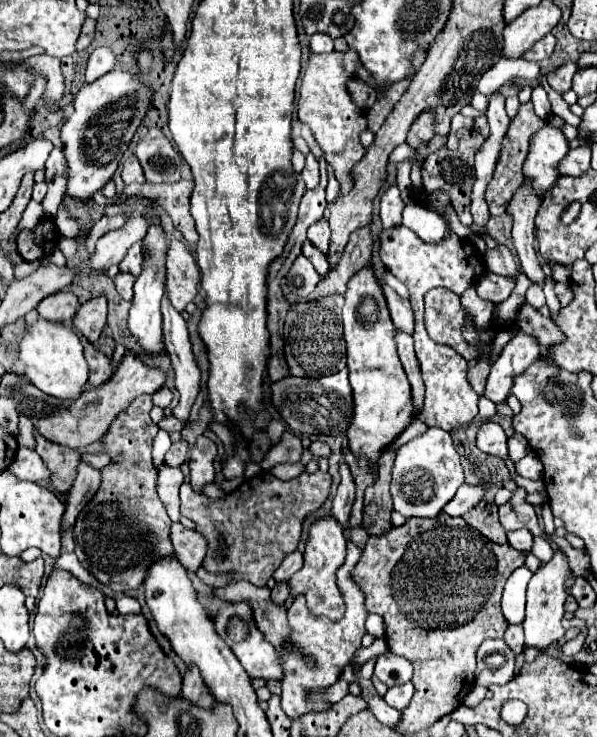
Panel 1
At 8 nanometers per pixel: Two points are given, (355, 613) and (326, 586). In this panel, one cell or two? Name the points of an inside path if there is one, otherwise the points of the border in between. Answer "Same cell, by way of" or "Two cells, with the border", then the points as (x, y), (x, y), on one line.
Two cells, with the border (317, 615), (326, 616), (326, 618), (333, 621), (338, 621), (342, 618), (345, 612), (345, 604), (337, 585), (336, 574), (343, 564)

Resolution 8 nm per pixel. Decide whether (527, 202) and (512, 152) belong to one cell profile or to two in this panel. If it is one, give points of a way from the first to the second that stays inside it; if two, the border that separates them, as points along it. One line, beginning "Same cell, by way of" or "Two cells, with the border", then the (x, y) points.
Two cells, with the border (507, 213), (507, 207), (509, 207), (509, 205), (511, 204), (514, 194), (518, 191), (518, 188), (520, 188), (520, 186), (524, 182)

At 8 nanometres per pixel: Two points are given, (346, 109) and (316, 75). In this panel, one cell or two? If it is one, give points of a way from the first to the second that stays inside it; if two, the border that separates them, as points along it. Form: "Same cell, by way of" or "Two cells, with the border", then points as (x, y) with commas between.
Same cell, by way of (332, 93)

